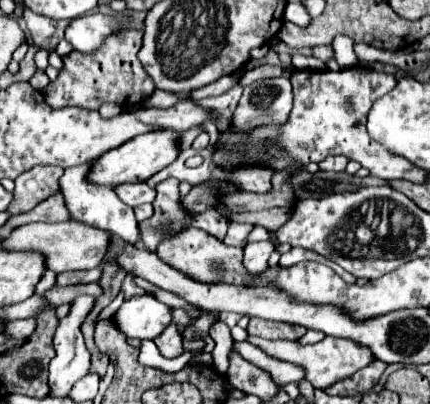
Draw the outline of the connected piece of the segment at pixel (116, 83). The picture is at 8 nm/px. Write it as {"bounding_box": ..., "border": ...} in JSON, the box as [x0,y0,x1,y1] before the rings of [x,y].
{"bounding_box":[42,29,154,109],"border":[[[124,29],[118,35],[110,35],[100,49],[94,53],[78,53],[72,51],[62,57],[64,67],[56,81],[48,83],[42,91],[44,101],[54,107],[84,107],[84,109],[100,109],[104,103],[116,103],[120,107],[140,105],[154,93],[154,83],[144,73],[142,63],[138,61],[138,51],[142,47],[142,31],[138,29]]]}

